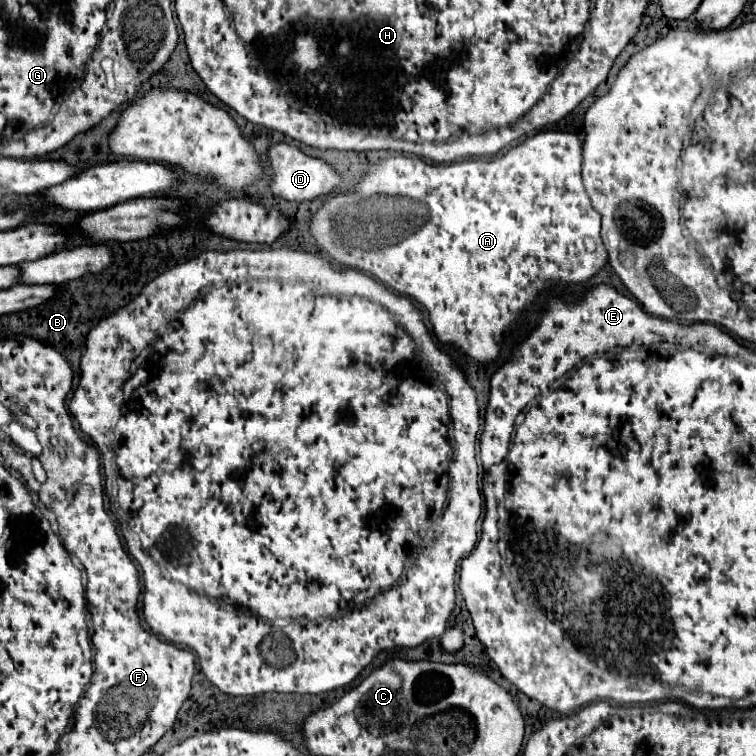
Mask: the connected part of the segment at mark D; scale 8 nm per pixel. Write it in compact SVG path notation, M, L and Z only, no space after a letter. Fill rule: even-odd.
M275 144L267 152L269 156L269 168L273 172L273 182L271 182L271 192L275 196L281 196L289 202L309 202L309 200L319 200L325 194L329 194L335 186L339 186L341 178L335 174L335 170L319 160L303 154L295 146L289 144Z

